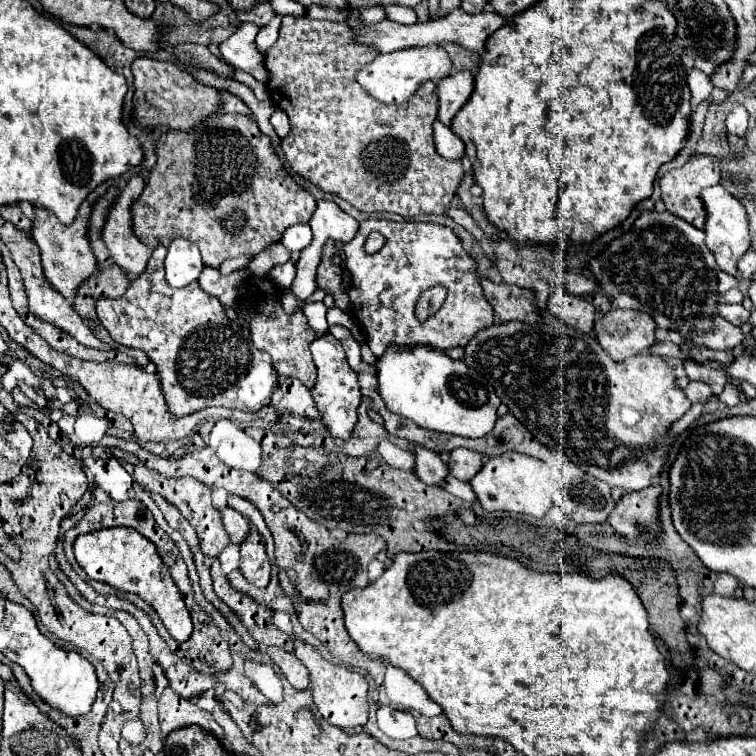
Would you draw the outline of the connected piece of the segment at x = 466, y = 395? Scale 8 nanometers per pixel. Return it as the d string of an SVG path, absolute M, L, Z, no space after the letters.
M390 344L376 360L376 378L378 394L382 396L388 412L410 418L420 428L466 438L482 438L496 424L500 398L496 396L494 386L486 384L486 380L462 360L452 360L448 354L428 344Z

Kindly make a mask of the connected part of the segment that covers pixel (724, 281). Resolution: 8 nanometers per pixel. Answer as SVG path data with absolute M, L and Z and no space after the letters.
M718 272L718 292L724 294L728 292L730 288L736 288L738 286L738 280L736 278L730 278L730 274L722 274Z

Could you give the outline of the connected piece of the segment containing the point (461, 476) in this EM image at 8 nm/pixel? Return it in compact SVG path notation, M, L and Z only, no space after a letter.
M456 448L450 452L448 470L454 478L462 482L470 482L472 476L482 468L482 456L468 448Z

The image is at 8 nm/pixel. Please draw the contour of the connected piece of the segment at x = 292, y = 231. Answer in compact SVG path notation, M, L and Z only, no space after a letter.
M298 224L298 226L290 226L284 236L282 236L282 244L290 250L290 252L300 252L304 250L312 240L312 232L308 224Z

